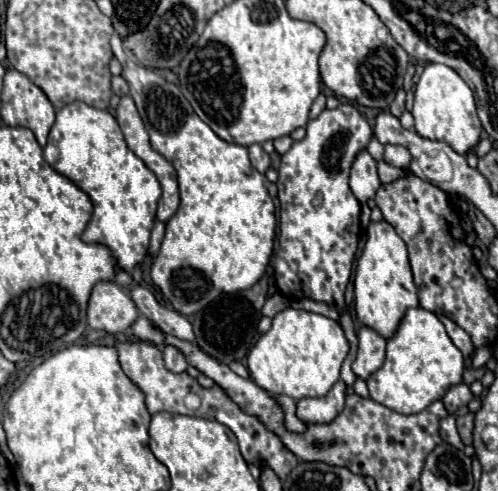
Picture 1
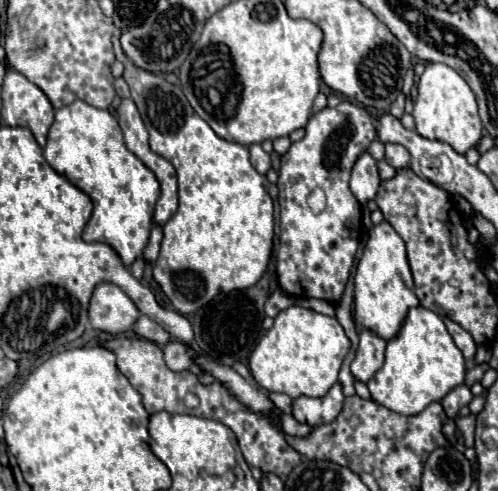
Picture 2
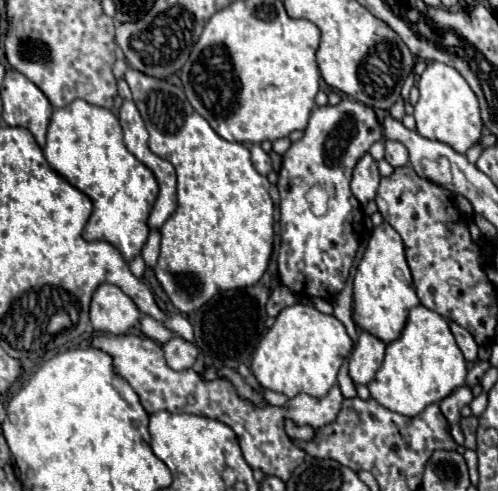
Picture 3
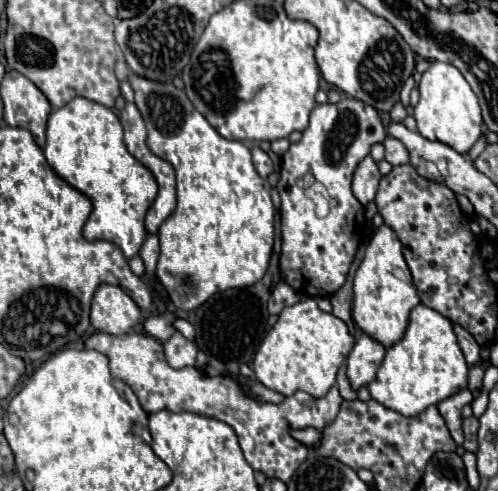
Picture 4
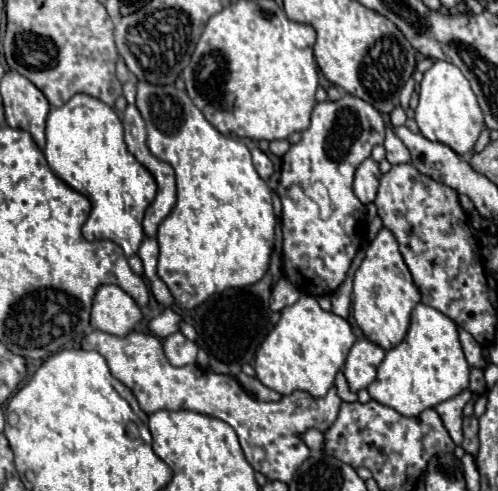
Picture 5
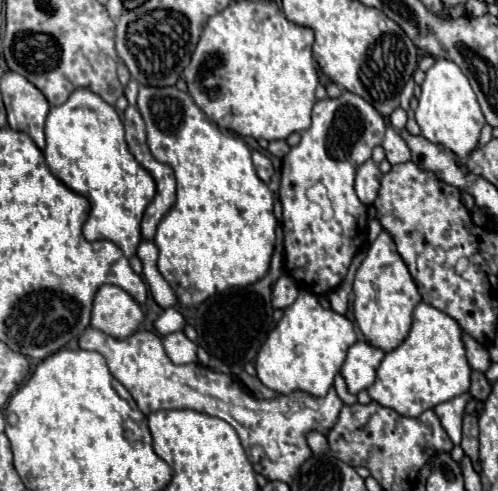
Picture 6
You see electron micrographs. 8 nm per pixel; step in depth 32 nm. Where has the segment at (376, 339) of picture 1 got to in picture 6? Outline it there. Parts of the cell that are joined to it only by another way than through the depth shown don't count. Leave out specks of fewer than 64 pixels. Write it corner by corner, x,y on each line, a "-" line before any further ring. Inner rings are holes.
358,340
352,348
348,348
346,360
342,364
342,378
346,380
348,392
358,394
360,390
368,390
374,384
376,370
384,358
380,348
370,346
364,340

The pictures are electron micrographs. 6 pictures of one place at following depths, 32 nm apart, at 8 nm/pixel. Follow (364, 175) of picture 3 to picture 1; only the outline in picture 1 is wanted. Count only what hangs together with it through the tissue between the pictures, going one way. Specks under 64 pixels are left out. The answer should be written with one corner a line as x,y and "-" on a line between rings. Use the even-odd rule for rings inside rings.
366,150
360,152
352,164
350,188
360,202
374,198
376,190
380,188
380,180
378,180
378,172
376,172
376,160

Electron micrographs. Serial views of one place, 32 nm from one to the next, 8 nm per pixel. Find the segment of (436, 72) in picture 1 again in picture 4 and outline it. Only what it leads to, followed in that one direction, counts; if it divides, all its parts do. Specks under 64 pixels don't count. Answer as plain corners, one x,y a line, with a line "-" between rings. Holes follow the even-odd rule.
432,62
432,66
422,74
420,80
420,102
414,108
414,118
418,122
418,132
428,140
438,140
448,144
460,154
466,154
482,134
482,114
478,98
472,92
460,70
446,62

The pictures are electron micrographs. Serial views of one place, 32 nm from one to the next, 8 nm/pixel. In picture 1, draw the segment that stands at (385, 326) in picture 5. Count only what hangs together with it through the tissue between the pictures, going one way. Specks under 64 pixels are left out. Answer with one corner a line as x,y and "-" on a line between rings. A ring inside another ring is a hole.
372,222
368,226
368,240
358,258
354,276
354,310
362,326
372,328
382,338
390,338
408,308
418,306
418,294
408,264
408,252
404,240
388,222

